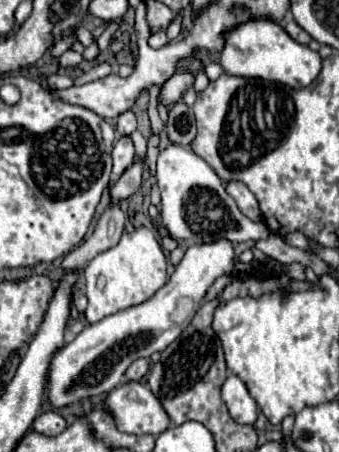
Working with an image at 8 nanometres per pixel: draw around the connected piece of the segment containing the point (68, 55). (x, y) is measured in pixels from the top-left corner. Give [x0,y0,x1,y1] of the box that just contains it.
[60,48,84,68]

